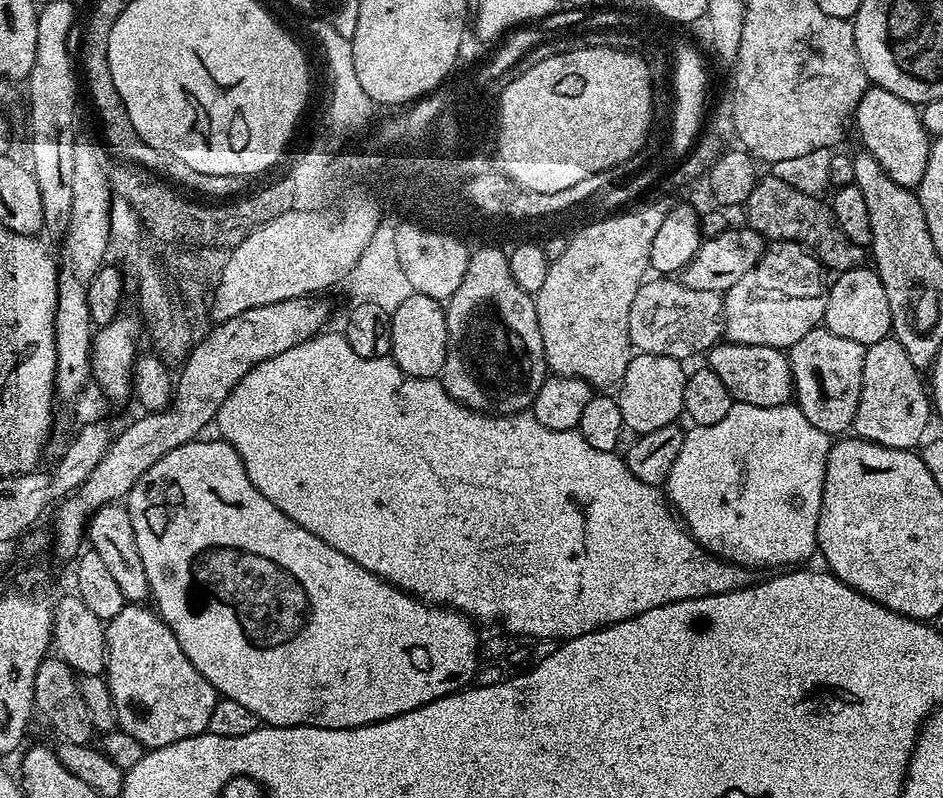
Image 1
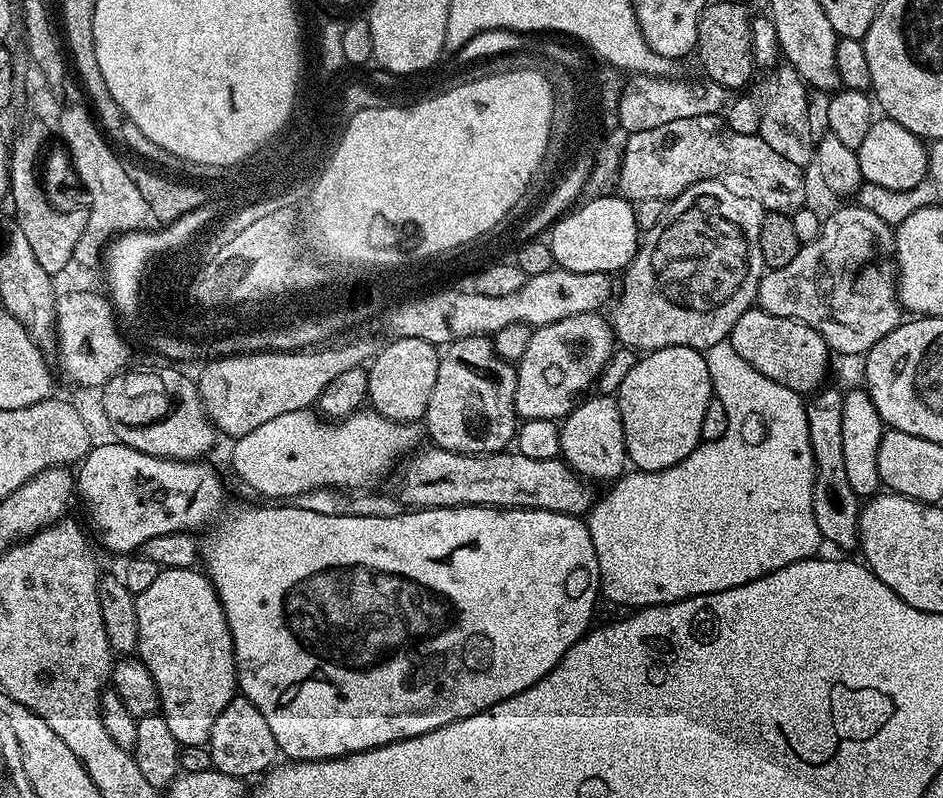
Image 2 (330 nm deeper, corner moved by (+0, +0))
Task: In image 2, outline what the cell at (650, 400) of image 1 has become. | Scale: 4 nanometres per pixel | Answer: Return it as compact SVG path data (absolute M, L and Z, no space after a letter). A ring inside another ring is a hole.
M674 346L660 348L656 352L641 355L622 382L618 399L622 426L624 427L624 450L629 461L632 460L641 472L661 472L664 468L682 462L701 443L702 414L706 414L708 401L713 399L712 383L703 351Z

